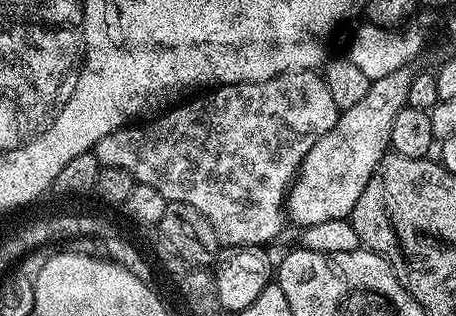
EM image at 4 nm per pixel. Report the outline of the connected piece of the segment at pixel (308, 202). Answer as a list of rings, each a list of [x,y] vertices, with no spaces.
[[[410,66],[393,69],[385,77],[372,79],[369,93],[357,101],[353,109],[339,112],[339,119],[309,149],[285,195],[285,215],[300,223],[300,228],[318,225],[321,221],[347,219],[353,213],[369,177],[383,156],[388,154],[393,133],[393,120],[407,106],[409,85],[413,85],[416,72]]]

